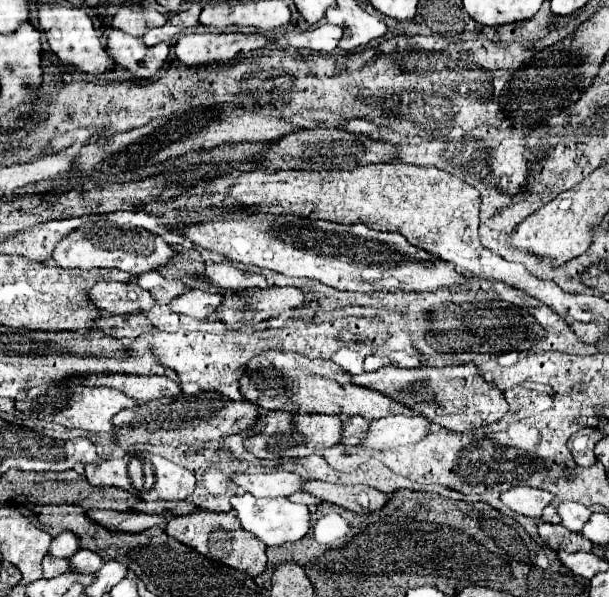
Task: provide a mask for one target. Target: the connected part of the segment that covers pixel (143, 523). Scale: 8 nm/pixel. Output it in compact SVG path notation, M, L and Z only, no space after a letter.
M87 509L87 517L91 521L99 523L101 527L107 527L109 531L127 531L127 533L139 533L147 527L159 525L165 517L163 515L145 515L145 513L123 513L123 511L111 511L111 509Z

